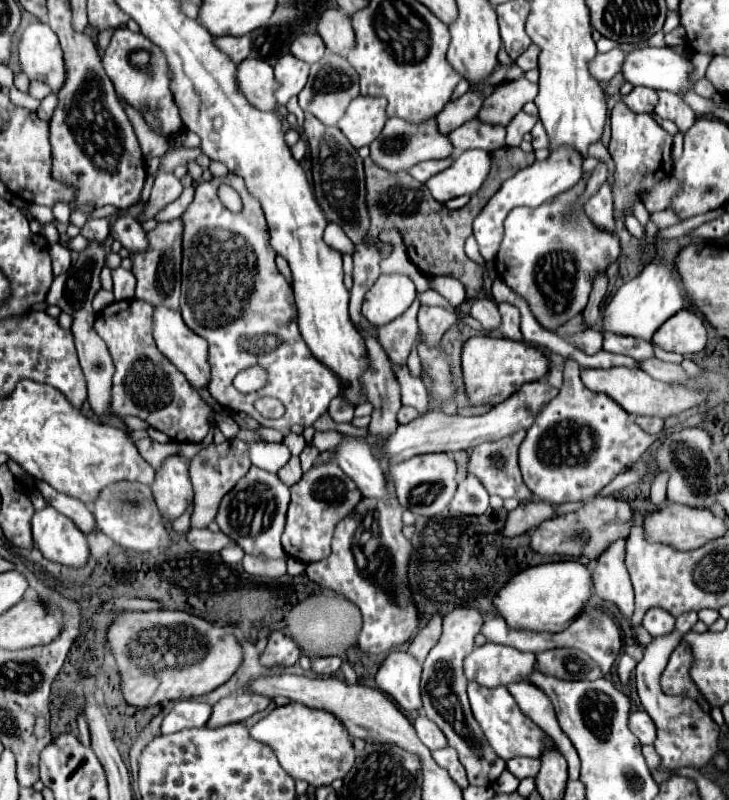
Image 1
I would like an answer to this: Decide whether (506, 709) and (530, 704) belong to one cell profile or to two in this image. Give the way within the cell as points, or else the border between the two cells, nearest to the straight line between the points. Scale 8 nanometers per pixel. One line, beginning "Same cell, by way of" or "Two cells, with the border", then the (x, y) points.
Two cells, with the border (507, 687), (511, 696), (519, 705), (521, 712), (531, 718), (541, 730), (544, 730), (550, 736), (550, 739)

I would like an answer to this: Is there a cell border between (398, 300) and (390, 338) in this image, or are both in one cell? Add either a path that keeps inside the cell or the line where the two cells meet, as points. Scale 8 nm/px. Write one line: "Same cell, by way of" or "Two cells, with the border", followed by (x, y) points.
Two cells, with the border (378, 327), (389, 324), (389, 322), (401, 316), (418, 297)

